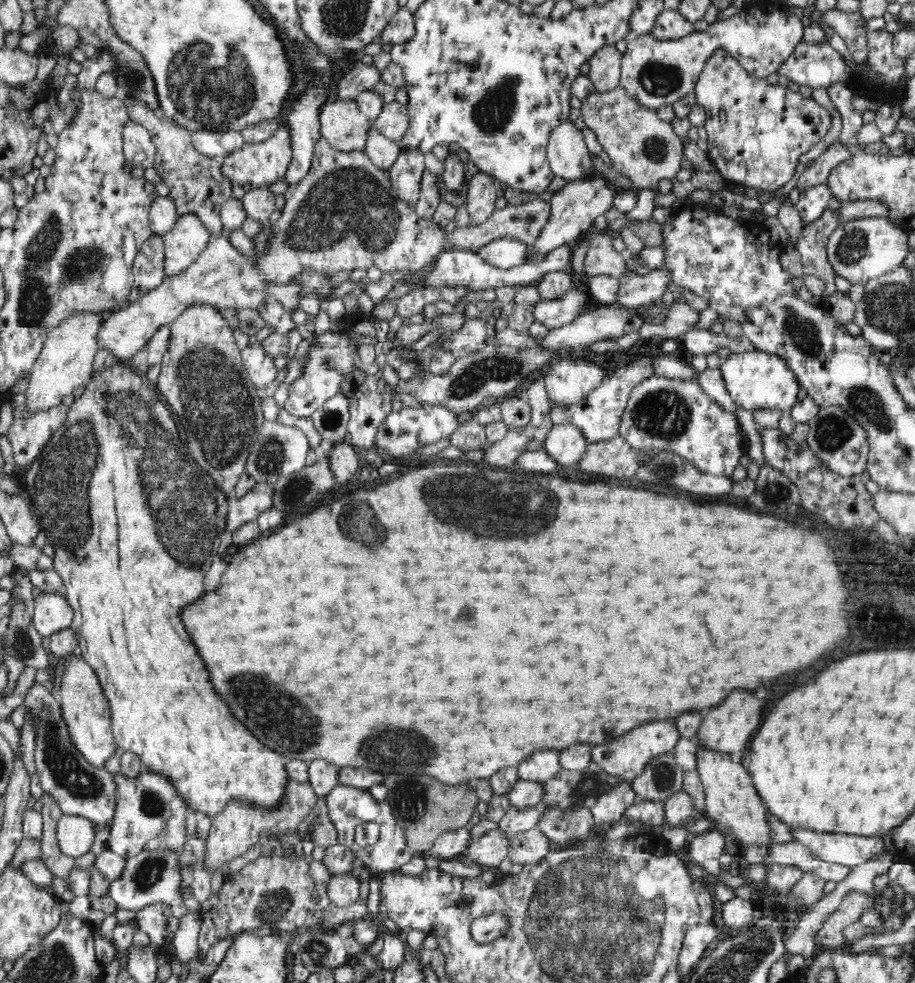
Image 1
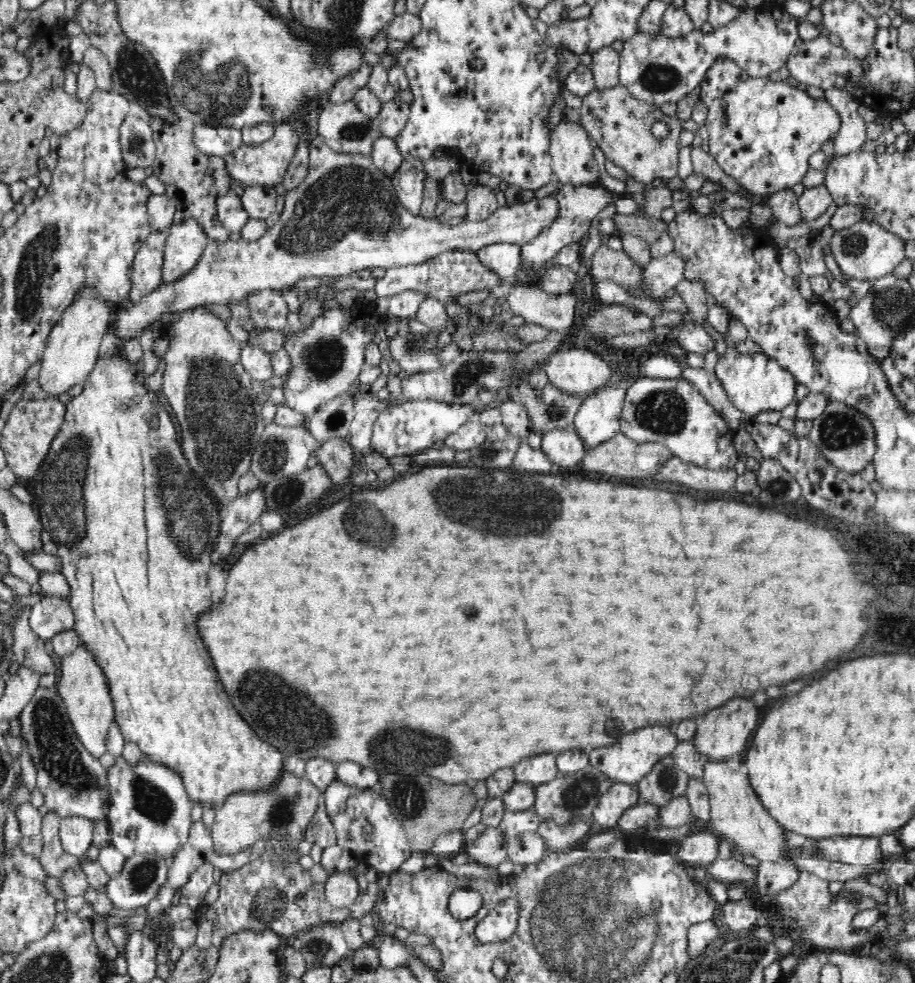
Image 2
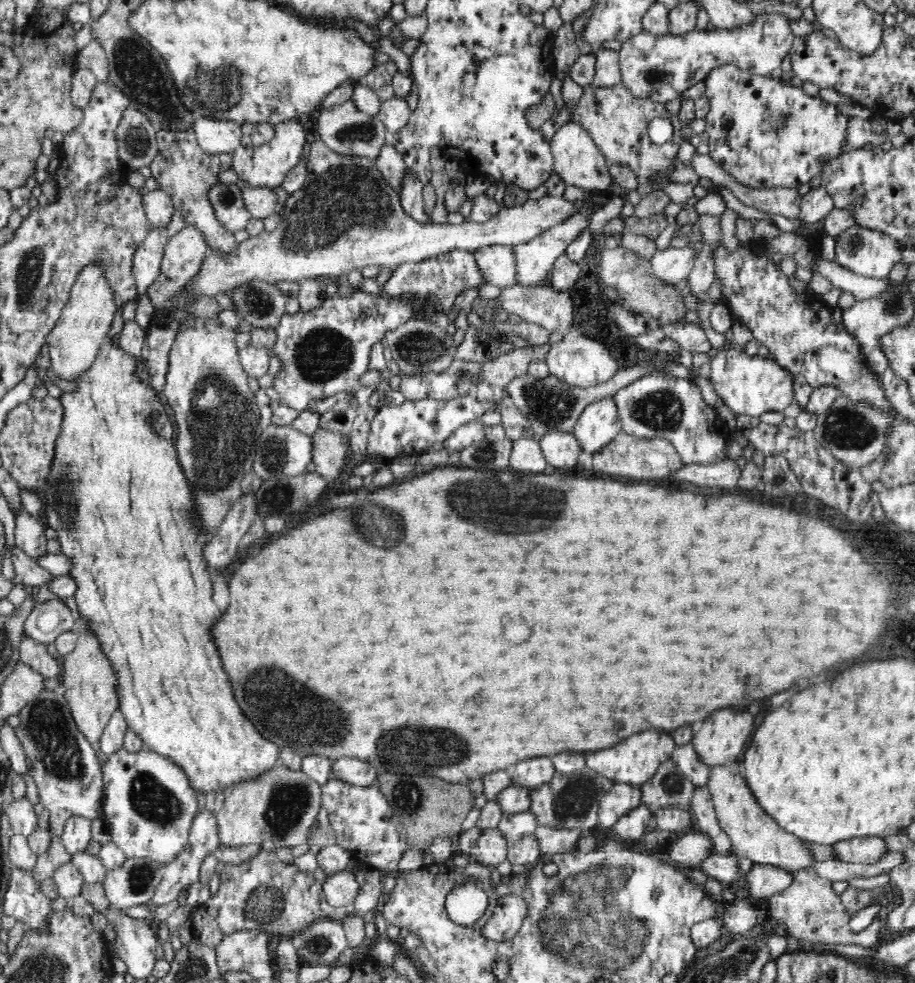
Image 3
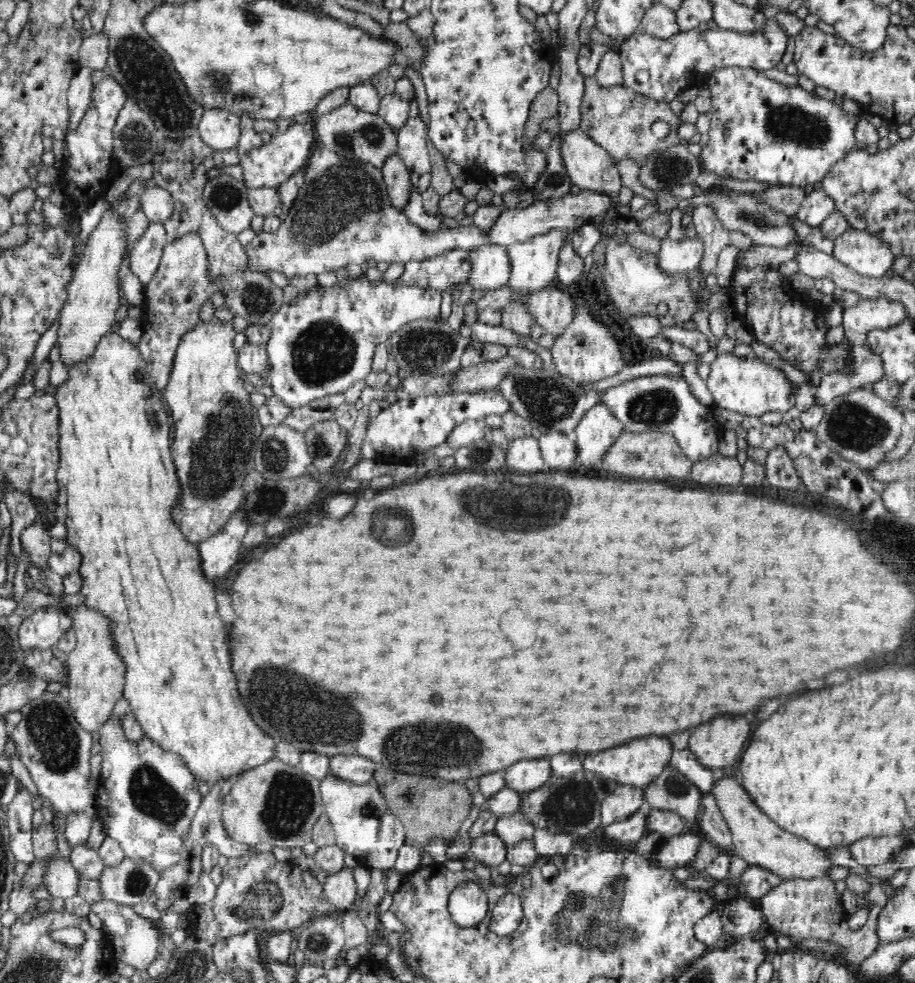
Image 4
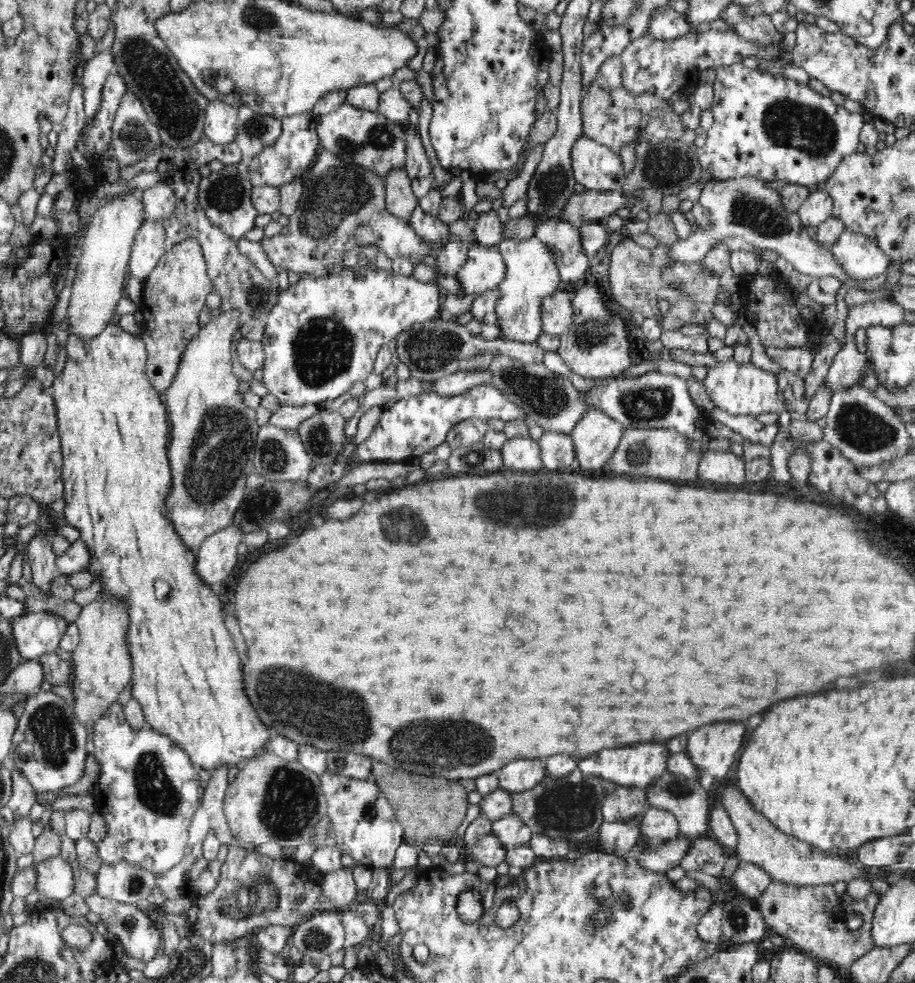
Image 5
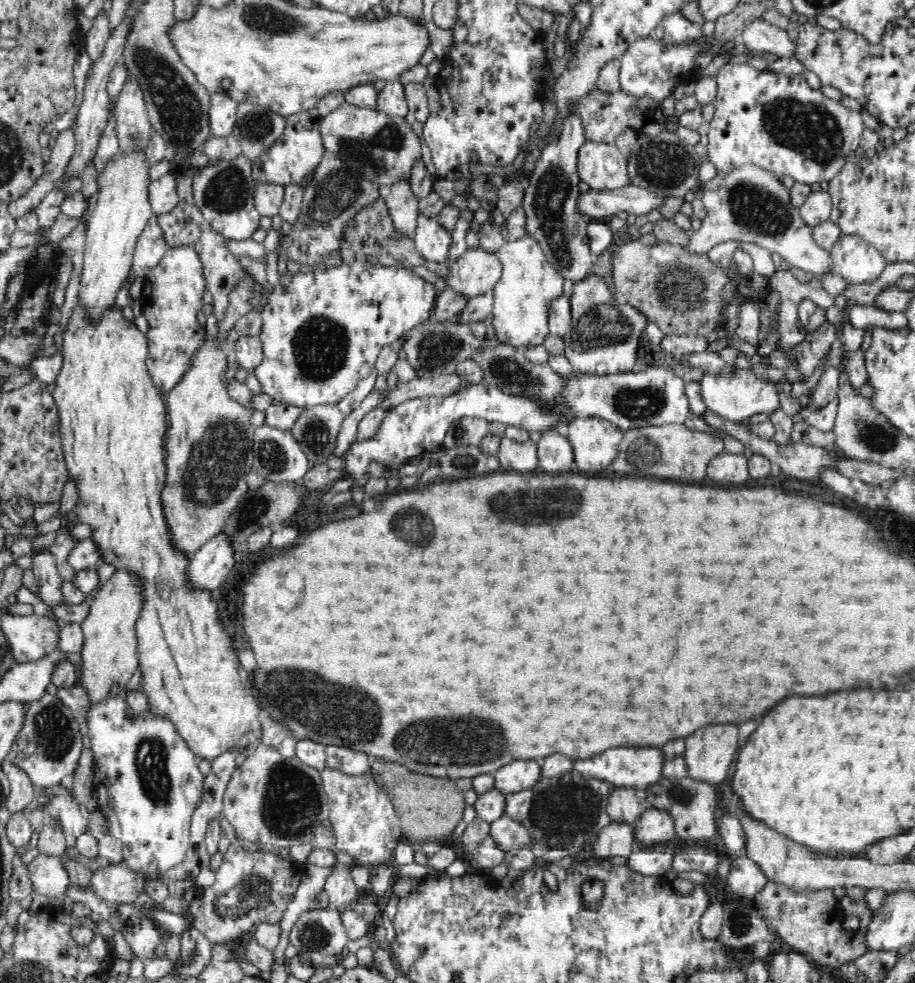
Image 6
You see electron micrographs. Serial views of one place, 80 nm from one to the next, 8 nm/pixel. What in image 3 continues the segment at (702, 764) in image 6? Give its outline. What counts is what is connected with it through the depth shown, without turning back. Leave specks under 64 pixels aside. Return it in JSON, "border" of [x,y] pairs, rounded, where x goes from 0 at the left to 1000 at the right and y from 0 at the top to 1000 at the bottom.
{"border":[[[811,722],[780,724],[765,743],[760,743],[756,759],[763,772],[774,780],[808,775],[824,745],[822,728]]]}

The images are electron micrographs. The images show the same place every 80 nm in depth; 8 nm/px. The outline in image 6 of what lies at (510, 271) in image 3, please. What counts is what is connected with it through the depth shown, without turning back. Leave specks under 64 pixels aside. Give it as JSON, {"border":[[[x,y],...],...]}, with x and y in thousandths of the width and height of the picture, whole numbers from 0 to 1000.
{"border":[[[525,252],[510,254],[490,269],[486,289],[509,304],[526,301],[545,287],[548,270],[543,259]]]}

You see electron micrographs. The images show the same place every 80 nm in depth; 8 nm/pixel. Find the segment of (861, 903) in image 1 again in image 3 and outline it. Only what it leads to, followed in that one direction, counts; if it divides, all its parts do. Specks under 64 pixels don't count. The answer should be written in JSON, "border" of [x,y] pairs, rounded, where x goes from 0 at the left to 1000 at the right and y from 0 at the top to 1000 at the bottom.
{"border":[[[881,885],[867,890],[867,896],[850,909],[838,914],[839,932],[855,940],[854,948],[874,958],[891,960],[938,960],[946,966],[956,965],[962,959],[963,941],[960,932],[942,947],[933,949],[927,942],[929,931],[920,921],[918,913],[909,903],[909,896],[897,892],[892,885]]]}

